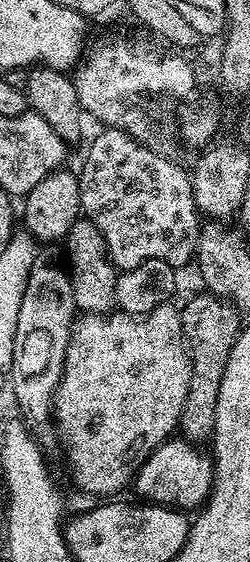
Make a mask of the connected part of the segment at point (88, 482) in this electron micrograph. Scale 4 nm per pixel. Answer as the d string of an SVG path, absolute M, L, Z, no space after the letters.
M163 303L147 315L126 315L124 311L92 315L83 313L74 320L71 336L67 338L67 348L63 358L63 373L59 376L59 388L55 391L53 404L53 423L59 426L59 443L67 454L67 467L71 470L71 479L83 491L99 497L115 497L123 486L130 484L135 478L135 472L166 439L176 434L181 409L185 405L185 397L189 393L189 377L191 376L191 359L187 356L187 348L183 341L183 317L178 306Z

